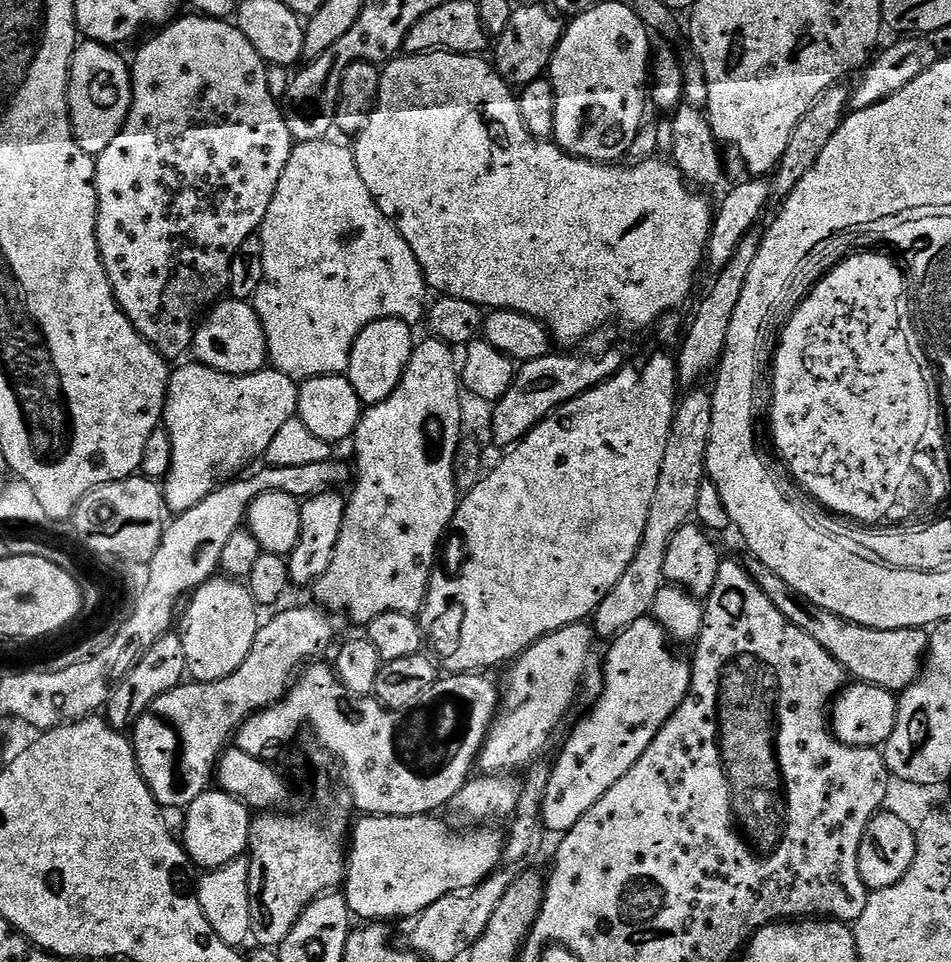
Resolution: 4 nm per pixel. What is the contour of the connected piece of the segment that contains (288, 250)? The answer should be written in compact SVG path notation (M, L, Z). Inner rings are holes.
M332 138L296 144L286 162L286 170L282 170L282 178L278 178L278 190L274 190L274 198L270 198L270 210L266 210L266 218L258 235L262 242L262 259L266 271L262 273L262 286L258 286L254 307L264 327L267 359L275 371L286 374L290 379L303 382L319 376L338 376L347 373L355 339L372 322L378 322L379 319L400 319L408 325L416 326L423 316L425 319L426 309L430 304L430 299L428 300L430 289L418 266L418 258L414 258L414 250L410 250L406 238L398 234L390 218L386 218L386 214L378 210L378 202L374 202L370 190L366 190L366 182L362 182L362 174L358 174L356 154L349 145L347 148L344 144L335 144Z

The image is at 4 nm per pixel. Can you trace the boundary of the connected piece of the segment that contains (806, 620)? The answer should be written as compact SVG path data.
M752 558L749 561L746 564L748 574L754 578L754 582L758 582L774 606L778 606L778 610L782 610L782 614L786 614L786 618L798 626L798 630L806 630L806 634L810 634L810 638L814 638L814 642L818 642L818 646L822 646L830 658L841 664L849 677L893 694L903 692L919 678L924 658L928 655L930 639L925 629L878 630L856 624L830 610L822 610L822 606L814 606L810 598L798 594L794 586L782 582L782 578L778 578L778 574L774 574L774 570L767 568L761 560Z

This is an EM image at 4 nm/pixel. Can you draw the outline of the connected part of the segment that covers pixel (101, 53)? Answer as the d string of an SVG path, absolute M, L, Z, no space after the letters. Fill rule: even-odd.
M85 39L77 43L76 52L72 55L72 68L68 72L68 113L72 133L78 146L82 146L82 150L86 150L86 154L93 158L100 156L102 150L106 150L106 146L118 138L132 105L132 69L129 61L124 61L116 52L119 51L115 47Z

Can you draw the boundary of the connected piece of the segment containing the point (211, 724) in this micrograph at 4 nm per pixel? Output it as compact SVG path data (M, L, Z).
M319 607L288 608L277 614L273 620L265 619L260 625L251 654L238 666L234 674L224 680L214 682L185 682L174 690L162 694L150 706L142 718L138 718L135 728L131 729L130 739L136 755L136 765L146 782L146 786L154 794L154 798L165 810L180 808L186 810L203 792L213 787L216 766L221 756L233 743L236 731L248 721L253 712L270 708L288 695L289 688L297 679L298 673L306 662L315 661L332 644L336 636L336 628L332 625L333 617Z

